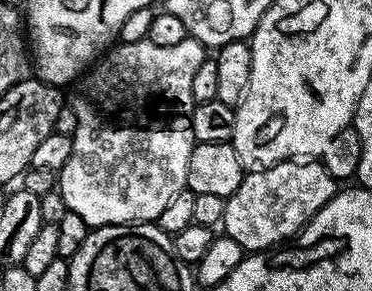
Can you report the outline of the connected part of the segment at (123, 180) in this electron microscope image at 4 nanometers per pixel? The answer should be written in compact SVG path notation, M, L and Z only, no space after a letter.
M148 39L135 43L117 43L76 82L72 90L73 101L71 97L71 108L77 116L77 126L72 136L71 159L67 159L67 163L59 171L59 194L61 193L62 199L65 200L64 208L68 212L79 215L79 219L83 219L83 223L87 223L90 227L156 222L159 211L163 211L163 207L167 207L167 203L171 203L171 199L175 199L175 195L179 195L179 191L187 186L187 162L191 160L191 151L195 144L189 118L195 104L191 95L191 83L195 79L195 71L199 71L205 60L207 60L206 46L192 39L175 43L175 47L159 47Z

